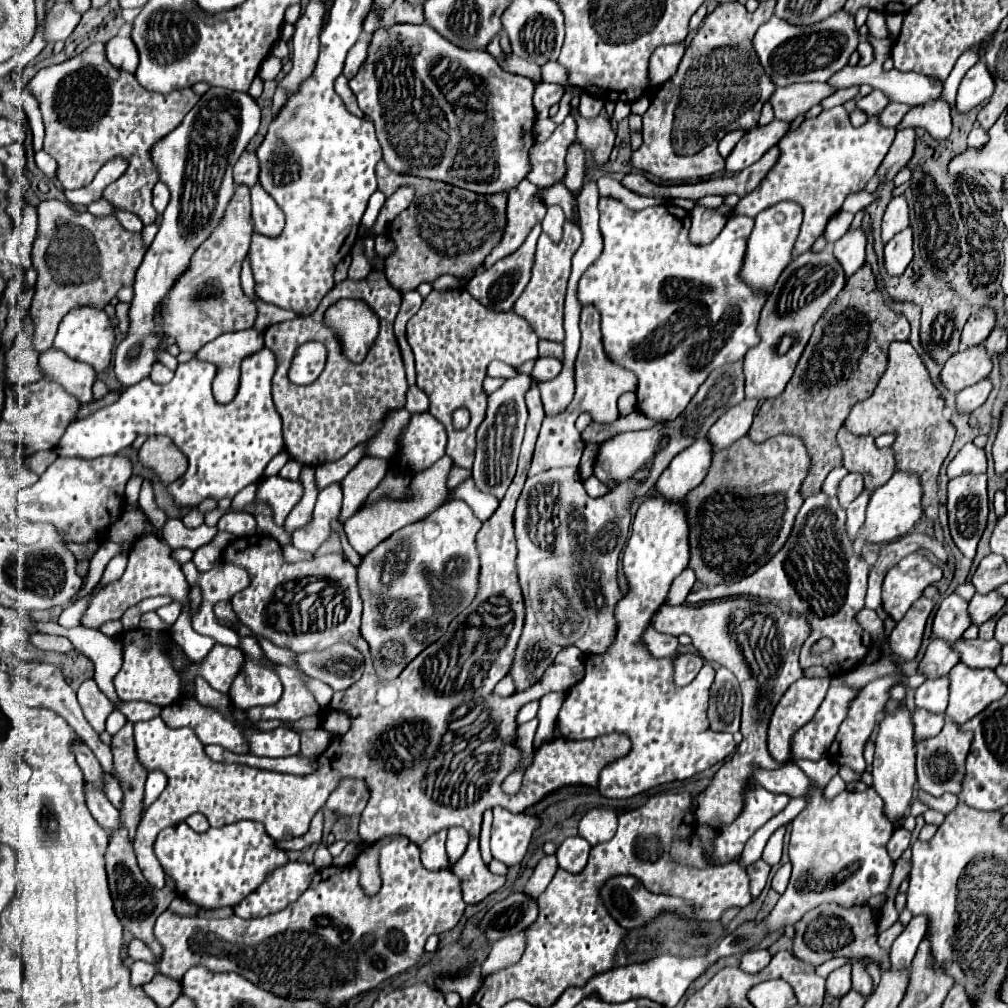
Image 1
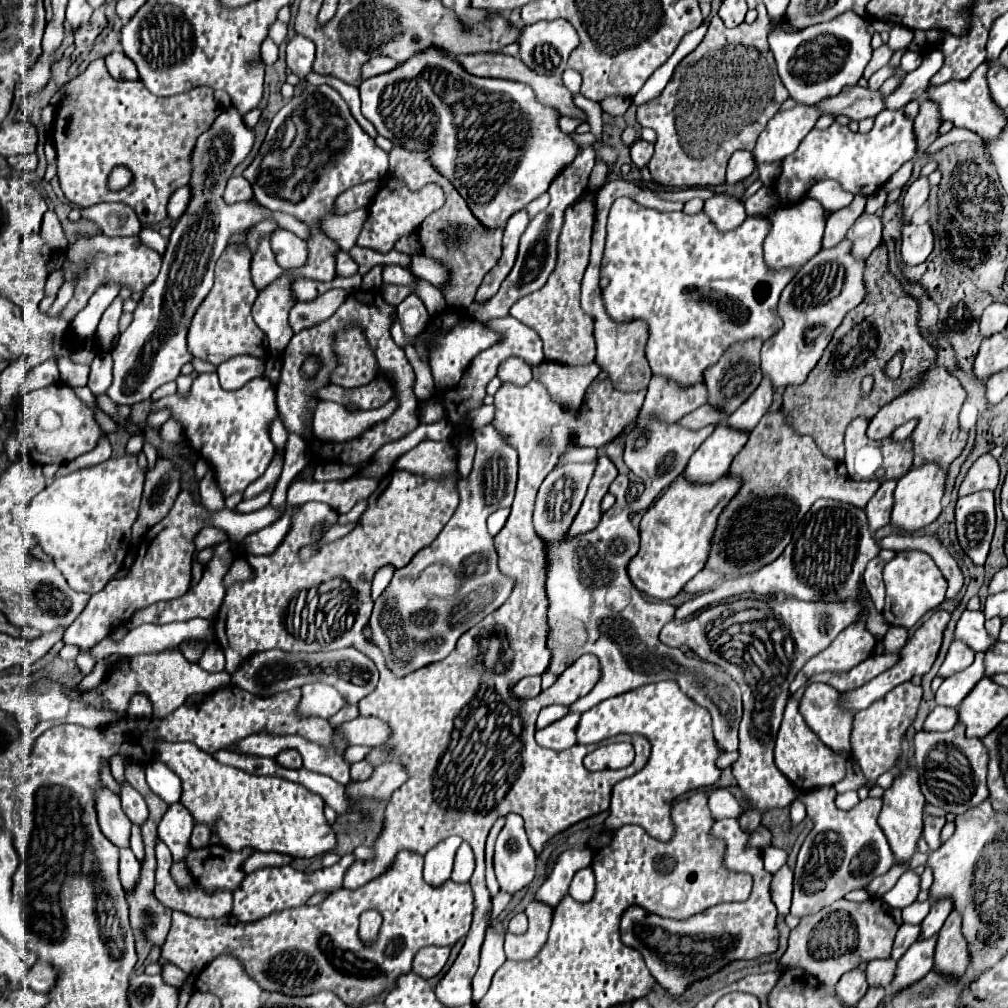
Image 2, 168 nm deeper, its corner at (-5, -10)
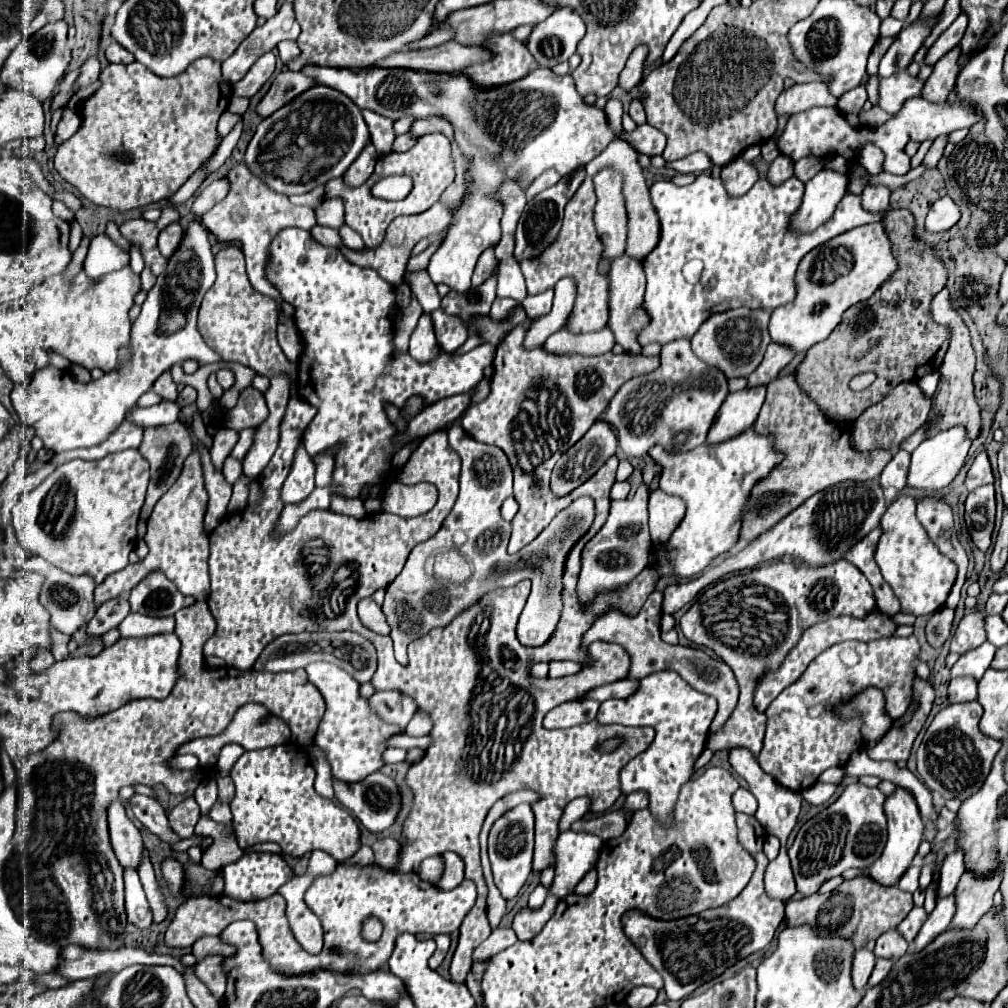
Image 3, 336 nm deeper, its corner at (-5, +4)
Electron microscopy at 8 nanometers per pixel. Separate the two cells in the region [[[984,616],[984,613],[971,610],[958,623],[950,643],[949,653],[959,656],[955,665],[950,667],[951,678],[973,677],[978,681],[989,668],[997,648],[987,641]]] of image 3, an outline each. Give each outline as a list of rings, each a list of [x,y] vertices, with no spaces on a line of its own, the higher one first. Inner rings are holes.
[[[971,610],[962,617],[962,621],[958,623],[956,633],[951,639],[949,653],[962,656],[986,642],[986,631],[983,629],[984,616],[984,613]]]
[[[986,640],[980,647],[959,656],[955,665],[950,667],[951,678],[973,677],[976,681],[980,680],[989,668],[996,650],[997,648]]]

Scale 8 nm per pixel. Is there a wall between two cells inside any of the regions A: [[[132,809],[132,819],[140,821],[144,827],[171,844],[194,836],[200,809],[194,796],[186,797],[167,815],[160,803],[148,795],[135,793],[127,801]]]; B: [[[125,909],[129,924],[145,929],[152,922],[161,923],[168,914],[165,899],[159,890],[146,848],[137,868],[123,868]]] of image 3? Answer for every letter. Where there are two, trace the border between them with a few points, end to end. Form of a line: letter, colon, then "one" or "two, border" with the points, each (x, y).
A: two, border (167, 815), (169, 827), (180, 839)
B: two, border (137, 868), (139, 881), (148, 901), (153, 921)

